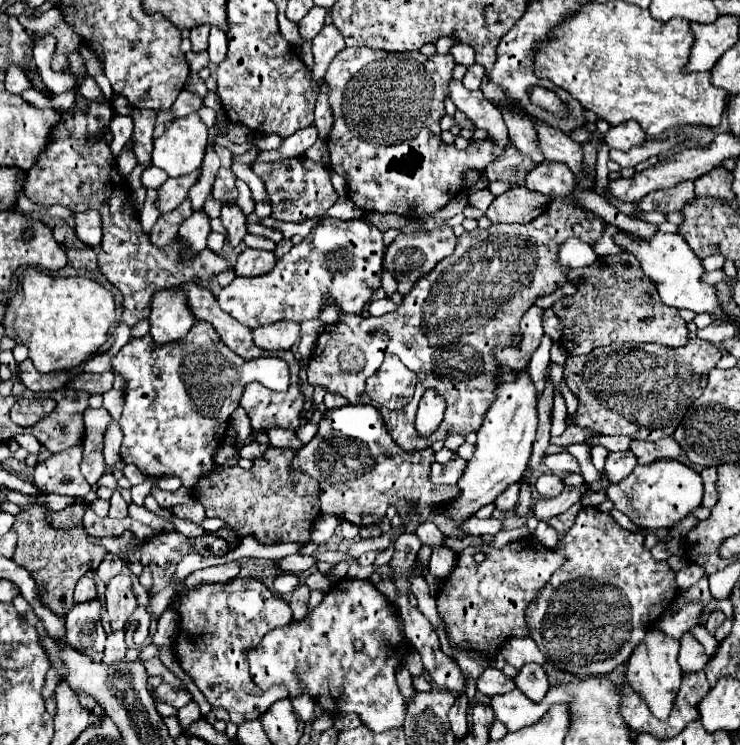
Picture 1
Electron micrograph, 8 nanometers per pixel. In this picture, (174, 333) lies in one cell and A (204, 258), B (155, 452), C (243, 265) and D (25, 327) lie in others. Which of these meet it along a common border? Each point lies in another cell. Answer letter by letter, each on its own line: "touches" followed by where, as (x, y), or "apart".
A: touches (156, 292)
B: touches (170, 341)
C: apart
D: apart

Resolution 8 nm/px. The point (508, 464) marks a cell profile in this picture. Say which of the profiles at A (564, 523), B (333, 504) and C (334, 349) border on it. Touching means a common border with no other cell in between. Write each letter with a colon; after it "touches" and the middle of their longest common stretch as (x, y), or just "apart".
A: apart
B: touches (456, 496)
C: touches (488, 407)

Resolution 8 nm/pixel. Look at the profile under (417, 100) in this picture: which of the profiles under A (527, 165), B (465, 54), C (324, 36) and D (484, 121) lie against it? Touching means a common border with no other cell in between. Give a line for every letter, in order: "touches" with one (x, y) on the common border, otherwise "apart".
A: touches (493, 159)
B: touches (453, 57)
C: touches (330, 63)
D: touches (495, 143)

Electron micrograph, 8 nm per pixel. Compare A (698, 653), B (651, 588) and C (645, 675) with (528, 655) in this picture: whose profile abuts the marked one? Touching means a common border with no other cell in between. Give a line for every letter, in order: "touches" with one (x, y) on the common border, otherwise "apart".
A: apart
B: touches (538, 648)
C: apart

